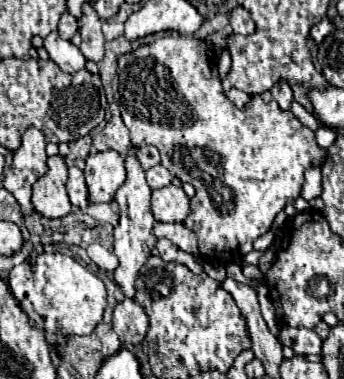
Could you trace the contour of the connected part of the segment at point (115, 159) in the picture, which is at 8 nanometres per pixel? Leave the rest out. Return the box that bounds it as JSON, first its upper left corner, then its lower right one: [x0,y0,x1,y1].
[84,150,126,202]

